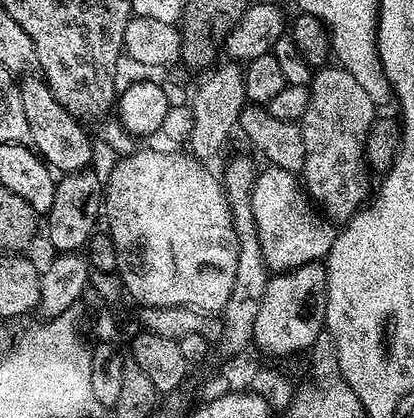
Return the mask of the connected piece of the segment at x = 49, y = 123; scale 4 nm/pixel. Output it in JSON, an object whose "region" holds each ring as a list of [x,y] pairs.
{"region":[[[37,75],[28,77],[20,82],[21,98],[23,111],[27,114],[27,127],[31,127],[32,148],[38,158],[61,175],[80,173],[82,169],[90,168],[94,164],[93,145],[85,134],[86,126],[62,107],[44,79]]]}

